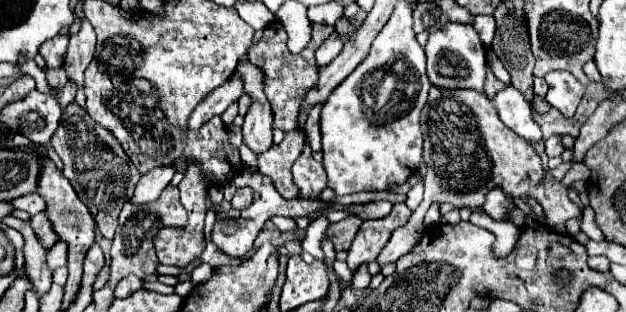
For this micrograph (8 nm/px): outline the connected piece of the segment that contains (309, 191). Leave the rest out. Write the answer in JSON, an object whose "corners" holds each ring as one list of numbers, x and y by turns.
{"corners":[[309,146,295,164,293,178,299,186,299,198,315,198,315,194,319,194,325,188,325,170,319,162,311,158]]}

